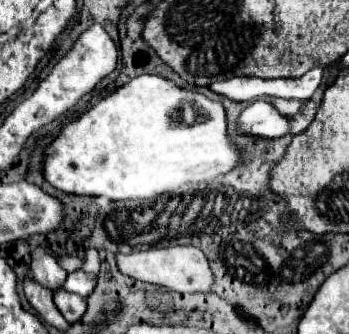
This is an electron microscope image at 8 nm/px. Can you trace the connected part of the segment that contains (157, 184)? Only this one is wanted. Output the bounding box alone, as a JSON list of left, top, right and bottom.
[45,76,245,200]

